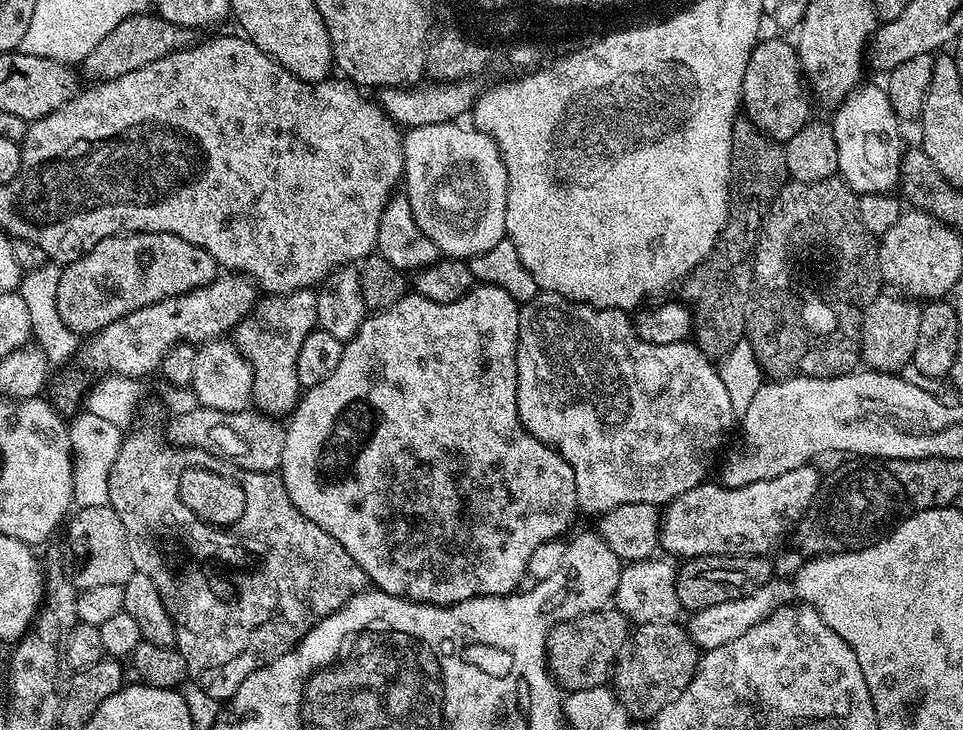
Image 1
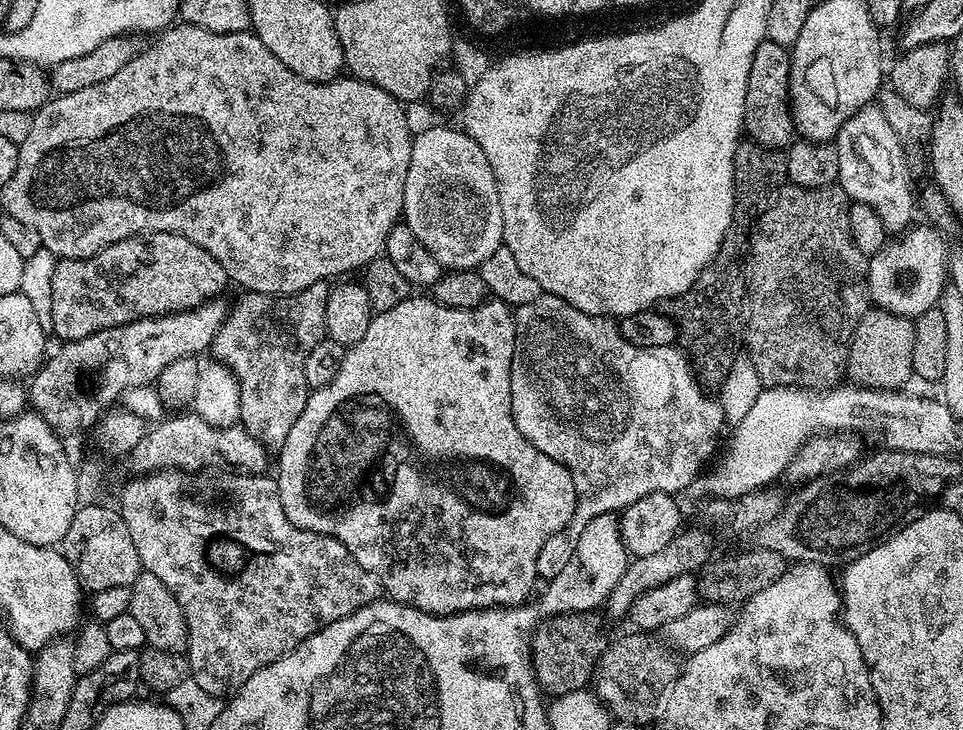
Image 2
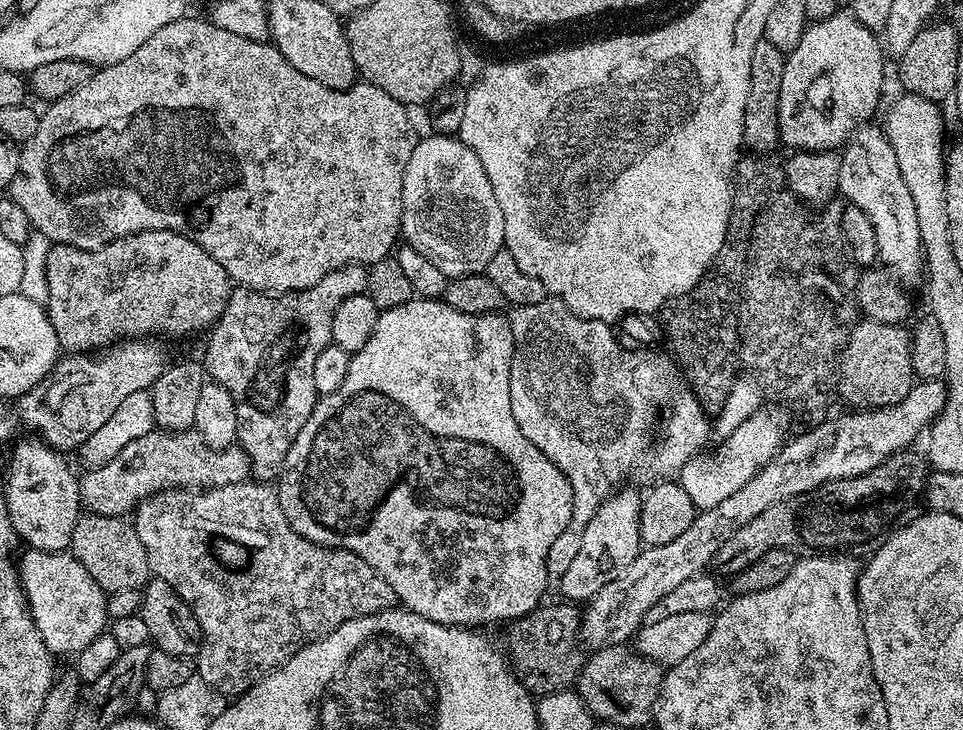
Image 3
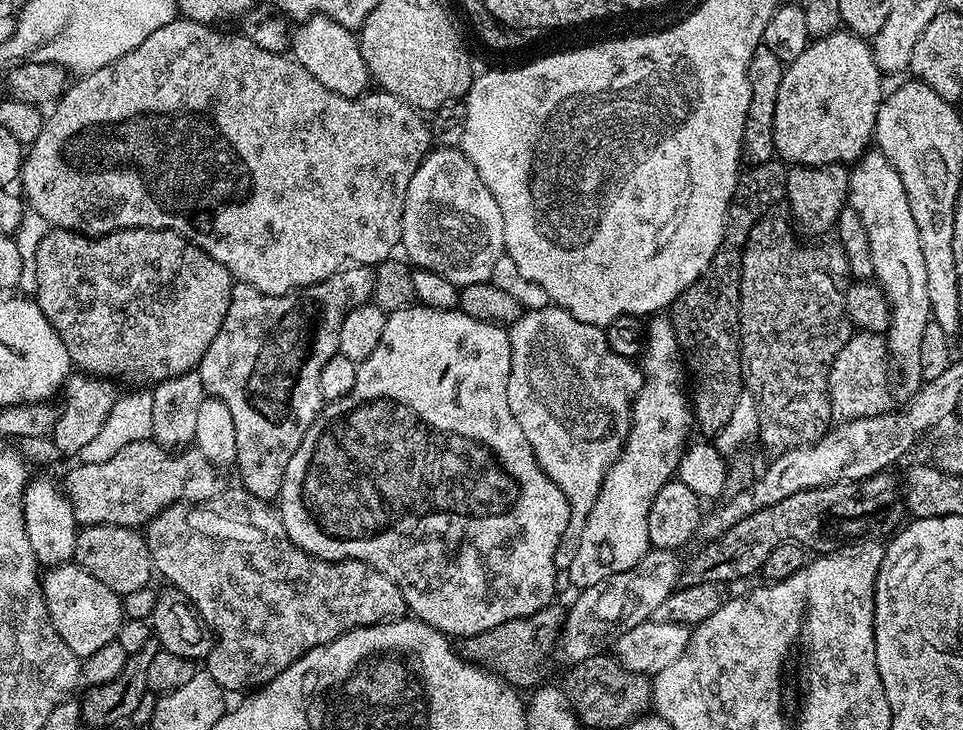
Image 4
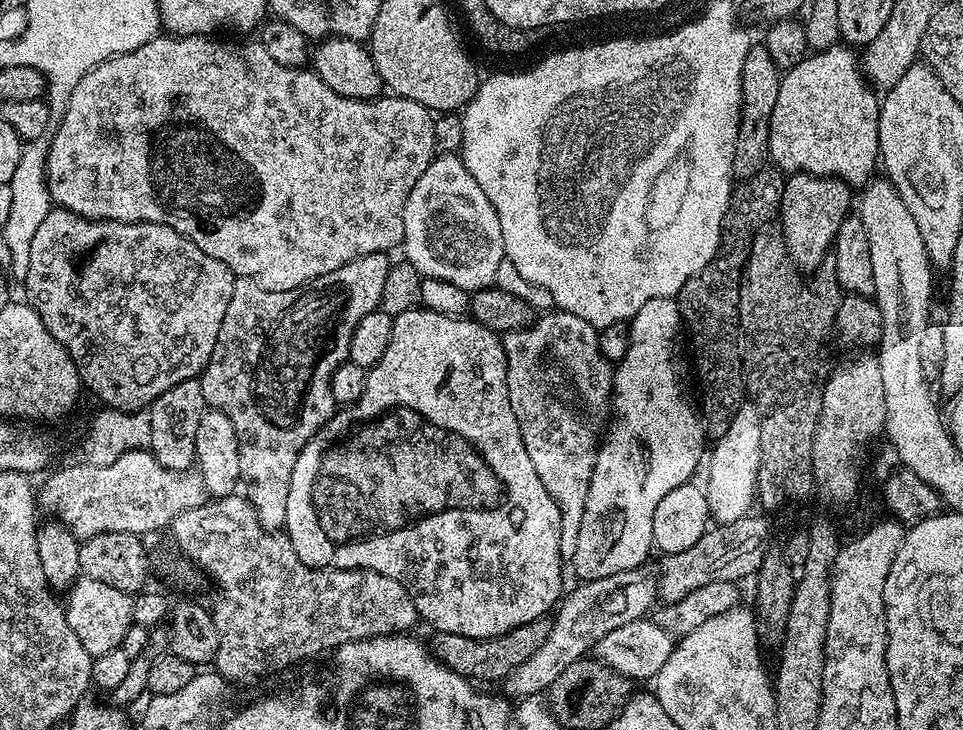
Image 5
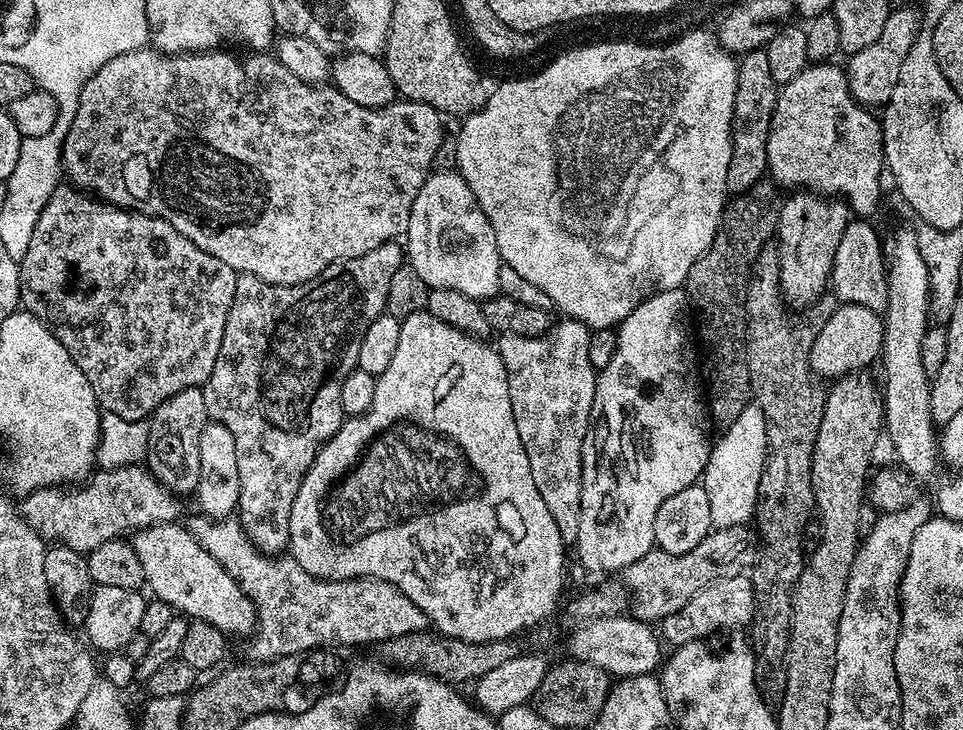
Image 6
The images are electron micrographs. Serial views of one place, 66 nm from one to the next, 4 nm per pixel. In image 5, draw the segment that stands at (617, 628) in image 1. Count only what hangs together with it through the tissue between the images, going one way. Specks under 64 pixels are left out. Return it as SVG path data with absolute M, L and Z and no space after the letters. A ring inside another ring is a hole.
M545 618L526 622L526 626L518 626L494 638L466 638L462 634L436 632L433 640L430 640L430 651L438 662L442 662L447 668L454 670L454 674L464 676L467 680L500 682L506 674L510 674L510 670L514 670L514 666L522 666L522 662L526 662L526 658L530 658L530 654L534 654L534 650L538 650L542 642L546 642L551 629L552 620Z

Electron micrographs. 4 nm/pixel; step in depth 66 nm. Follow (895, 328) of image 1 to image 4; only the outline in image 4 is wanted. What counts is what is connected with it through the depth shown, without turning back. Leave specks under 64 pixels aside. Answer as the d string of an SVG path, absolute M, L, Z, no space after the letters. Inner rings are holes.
M867 330L857 331L848 341L842 350L838 350L838 358L830 366L828 375L828 401L832 407L833 417L837 421L857 420L858 418L870 418L883 412L893 411L892 404L892 376L888 373L890 369L890 357L888 354L887 339L879 332Z

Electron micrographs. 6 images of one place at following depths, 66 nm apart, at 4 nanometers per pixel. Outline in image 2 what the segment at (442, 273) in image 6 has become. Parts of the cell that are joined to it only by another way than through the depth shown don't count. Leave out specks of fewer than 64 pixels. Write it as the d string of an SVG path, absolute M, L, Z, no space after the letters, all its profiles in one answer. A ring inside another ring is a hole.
M428 128L425 132L415 133L404 187L402 220L414 230L414 238L418 238L418 242L422 242L446 270L479 269L480 264L503 245L502 202L498 202L498 182L482 146L478 146L467 132L456 128Z

